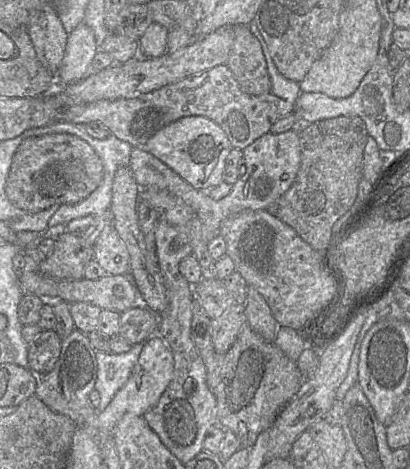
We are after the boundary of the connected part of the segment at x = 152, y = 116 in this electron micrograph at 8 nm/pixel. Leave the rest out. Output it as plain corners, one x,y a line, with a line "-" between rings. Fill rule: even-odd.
218,65
201,73
168,84
160,89
130,99
100,100
78,104
63,112
62,122
71,124
101,123
118,139
132,147
144,147
160,129
187,116
204,116
217,123
225,132
232,149
243,150
280,118
295,111
295,103
272,93
244,93
229,68

